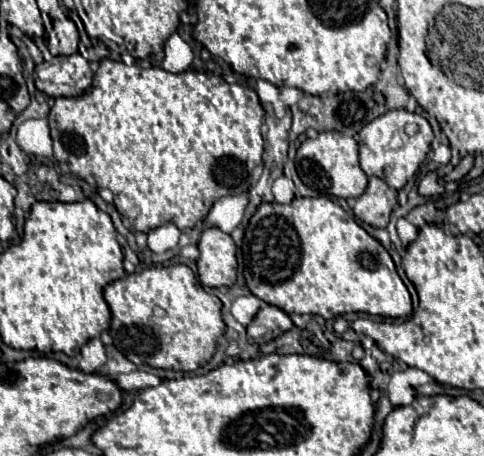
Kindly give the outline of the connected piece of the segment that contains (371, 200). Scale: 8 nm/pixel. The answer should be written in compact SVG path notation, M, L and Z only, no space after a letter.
M372 176L368 180L366 192L354 204L354 216L364 224L386 228L394 204L396 204L396 190L384 184L384 180Z

